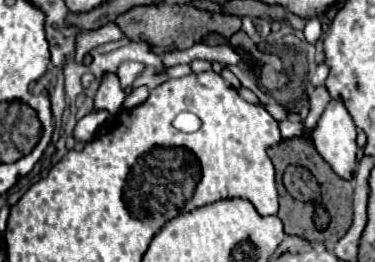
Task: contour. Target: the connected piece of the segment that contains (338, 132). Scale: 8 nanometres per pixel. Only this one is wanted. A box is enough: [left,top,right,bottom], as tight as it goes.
[313,99,357,181]

